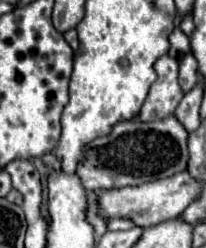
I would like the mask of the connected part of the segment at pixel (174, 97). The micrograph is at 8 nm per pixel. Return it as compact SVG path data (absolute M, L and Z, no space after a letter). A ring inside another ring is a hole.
M164 56L156 62L156 82L150 86L148 98L136 118L148 122L156 118L166 118L168 114L174 114L176 106L180 104L184 92L178 84L180 74L180 62L174 56Z

